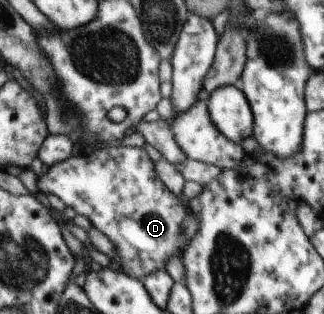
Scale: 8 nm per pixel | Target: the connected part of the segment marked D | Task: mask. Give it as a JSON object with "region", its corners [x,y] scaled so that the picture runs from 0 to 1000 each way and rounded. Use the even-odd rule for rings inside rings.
{"region":[[[444,462],[392,468],[327,468],[290,481],[256,481],[244,500],[216,497],[167,522],[130,564],[114,561],[123,615],[160,615],[210,659],[269,691],[287,723],[327,745],[361,799],[355,825],[373,841],[377,866],[438,895],[460,869],[506,854],[531,809],[556,809],[577,774],[562,768],[562,704],[583,678],[574,637],[540,624],[481,551],[478,519],[463,506]]]}

